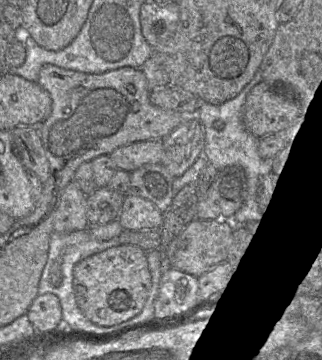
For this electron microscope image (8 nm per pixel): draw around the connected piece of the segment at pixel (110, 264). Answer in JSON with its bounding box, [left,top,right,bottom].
[73,245,151,327]

